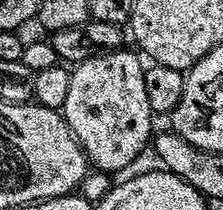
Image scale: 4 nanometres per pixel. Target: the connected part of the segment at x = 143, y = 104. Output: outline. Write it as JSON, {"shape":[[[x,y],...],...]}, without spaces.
{"shape":[[[128,51],[103,52],[100,56],[75,65],[71,69],[70,90],[66,93],[66,102],[62,109],[64,121],[70,126],[76,141],[84,147],[89,165],[109,174],[117,174],[116,172],[122,171],[123,168],[130,167],[139,158],[140,151],[147,144],[149,147],[154,136],[154,113],[150,101],[146,99],[145,65],[140,64],[141,57],[135,51]]]}

